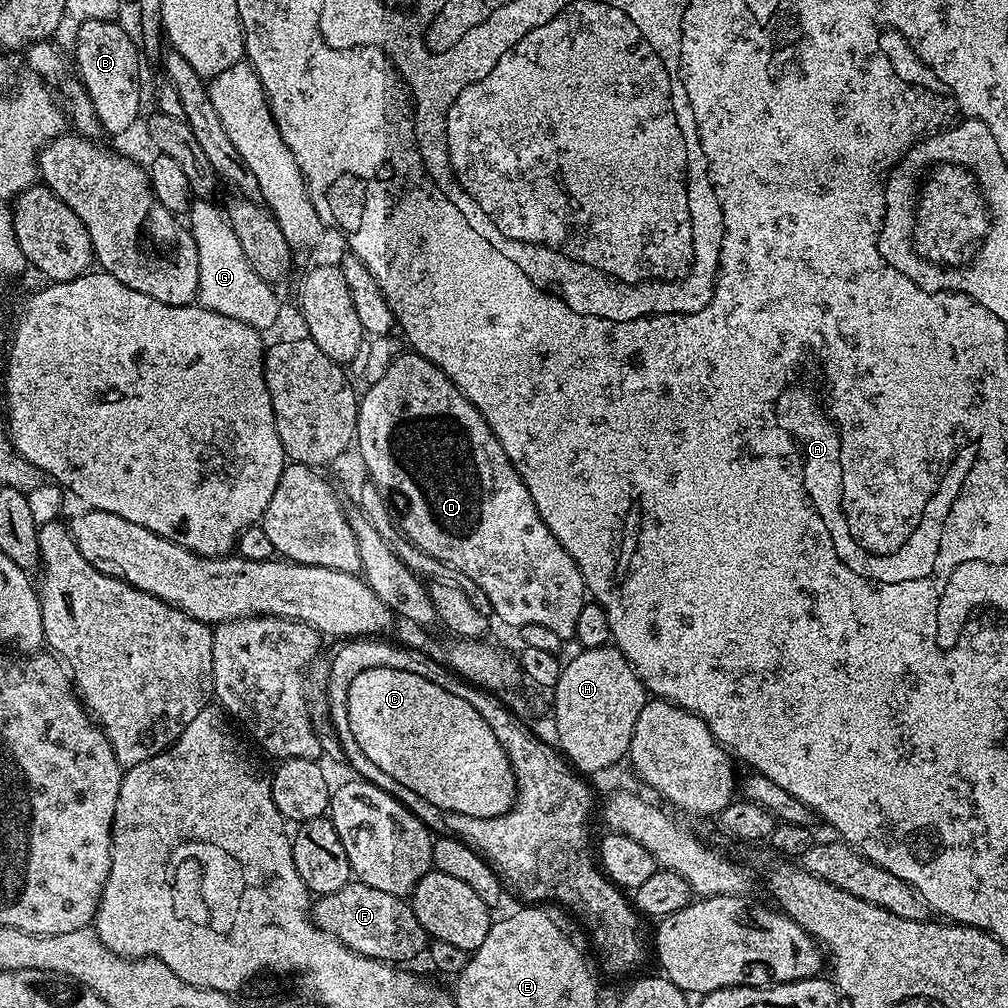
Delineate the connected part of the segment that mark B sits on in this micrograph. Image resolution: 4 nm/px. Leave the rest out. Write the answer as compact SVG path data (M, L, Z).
M91 20L78 26L78 38L74 49L74 68L78 73L86 94L90 94L90 102L94 102L94 114L98 114L101 129L107 132L128 132L136 124L140 116L140 84L136 79L140 76L141 49L137 41L116 20Z

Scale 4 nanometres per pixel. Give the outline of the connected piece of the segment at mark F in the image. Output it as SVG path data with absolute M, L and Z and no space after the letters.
M349 882L342 890L334 890L334 894L319 897L311 905L310 915L326 934L354 950L358 956L368 956L371 960L404 966L415 956L423 957L430 943L428 931L420 925L405 897L386 894L386 890L374 890L374 886L359 882Z

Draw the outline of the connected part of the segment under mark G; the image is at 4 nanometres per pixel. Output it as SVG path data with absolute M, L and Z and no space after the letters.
M193 199L191 208L186 213L186 224L198 246L198 294L196 300L201 308L226 314L226 318L238 318L251 328L265 330L276 324L280 316L280 300L276 297L277 289L267 284L250 266L242 246L238 242L225 213L214 206L211 199Z

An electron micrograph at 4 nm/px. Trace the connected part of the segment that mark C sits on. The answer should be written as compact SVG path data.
M370 669L357 673L356 681L352 683L350 707L349 732L359 749L371 761L380 764L383 773L390 774L395 781L414 790L426 802L442 812L459 812L461 809L471 809L472 796L476 796L474 813L478 818L511 813L516 802L517 786L508 751L502 742L492 739L490 726L486 726L482 714L478 714L478 710L474 710L463 698L446 694L442 687L426 682L426 678L418 678L403 670Z

